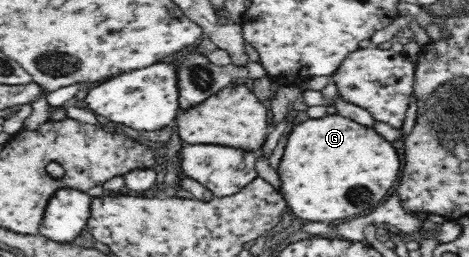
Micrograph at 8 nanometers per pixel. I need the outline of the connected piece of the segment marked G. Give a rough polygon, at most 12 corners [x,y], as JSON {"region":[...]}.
{"region":[[338,113],[296,123],[277,175],[295,217],[367,215],[401,165]]}

